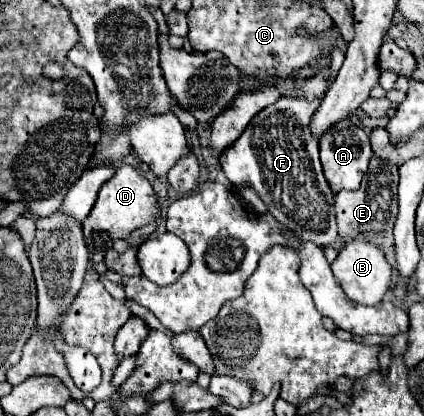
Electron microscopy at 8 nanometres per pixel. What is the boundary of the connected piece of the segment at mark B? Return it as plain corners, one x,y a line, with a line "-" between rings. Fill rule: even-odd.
349,241
337,255
337,259
331,263
333,275
341,283
345,295
353,299
355,303
363,305
377,305
383,295
387,293
391,285
391,265
385,261
385,255
381,249
377,249
373,243
365,241

